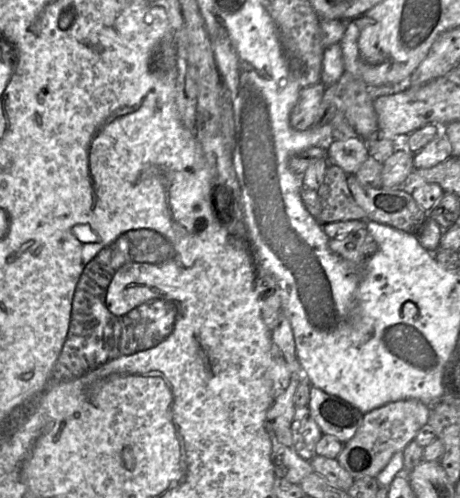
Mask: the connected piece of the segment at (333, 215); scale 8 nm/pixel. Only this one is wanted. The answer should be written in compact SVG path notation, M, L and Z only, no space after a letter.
M329 163L317 194L321 202L321 213L317 218L319 224L366 220L365 211L356 203L349 189L347 174L339 166Z

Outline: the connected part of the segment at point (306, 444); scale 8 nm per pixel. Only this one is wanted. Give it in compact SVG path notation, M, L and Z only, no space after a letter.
M308 406L295 408L291 429L296 453L302 459L310 461L316 456L315 446L323 434L312 418Z

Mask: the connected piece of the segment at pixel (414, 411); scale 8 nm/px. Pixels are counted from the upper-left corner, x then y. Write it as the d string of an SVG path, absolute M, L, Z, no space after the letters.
M417 399L390 402L363 415L356 434L346 443L336 460L354 479L376 477L394 454L402 452L415 439L418 431L428 423L430 407Z

